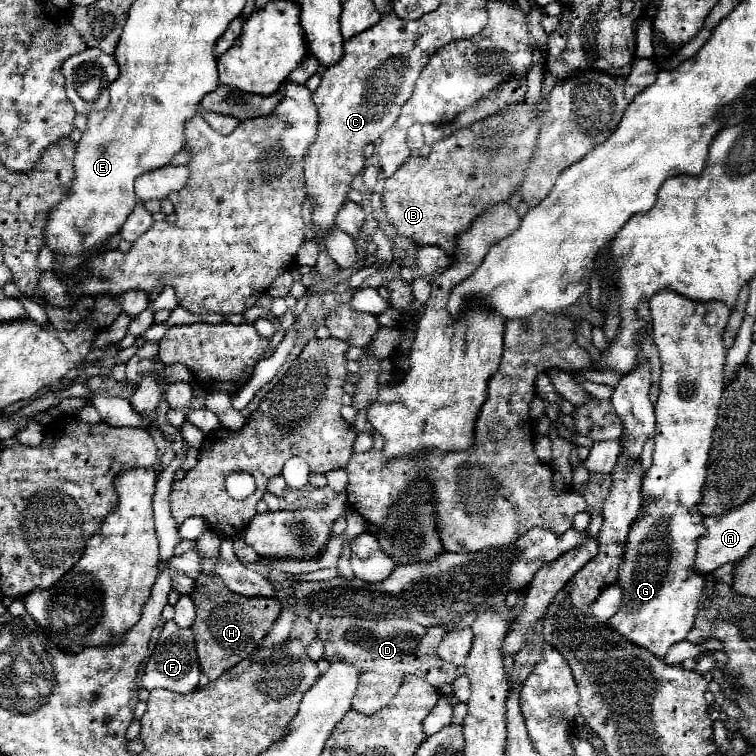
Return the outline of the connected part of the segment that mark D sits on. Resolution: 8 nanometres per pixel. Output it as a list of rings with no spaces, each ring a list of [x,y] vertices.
[[[323,616],[317,638],[325,642],[325,660],[345,660],[359,668],[359,686],[353,696],[353,710],[373,714],[381,710],[399,690],[405,676],[413,674],[439,688],[457,678],[457,666],[437,656],[437,646],[447,632],[441,626],[425,628],[413,620],[363,620]]]

